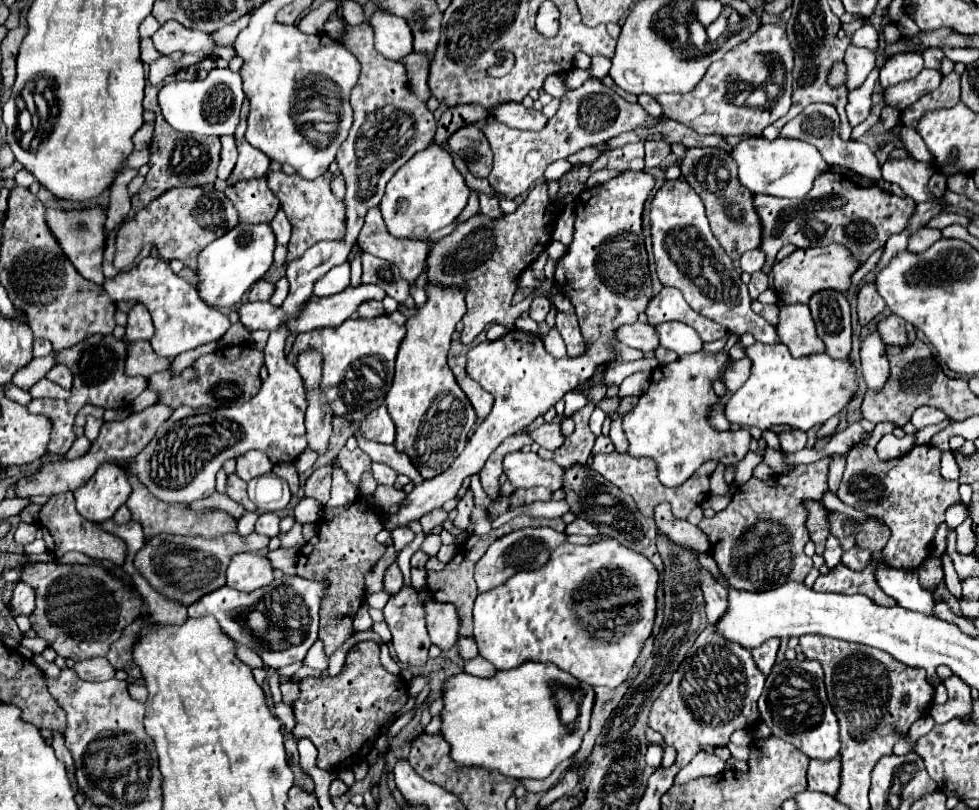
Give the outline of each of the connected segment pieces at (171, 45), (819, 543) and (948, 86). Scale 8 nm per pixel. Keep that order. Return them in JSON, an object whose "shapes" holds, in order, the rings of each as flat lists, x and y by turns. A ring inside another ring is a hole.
{"shapes":[[[170,20,164,22,156,34,152,36,154,46,160,54,172,54,172,52,184,52,184,54,194,54,194,52,204,52,216,48,216,42,208,32,200,30,188,30,180,22]],[[804,500,804,506,808,510,806,528,810,532,810,538,816,544,816,552,822,554,826,538,830,534,830,510,824,508,824,504,820,504,816,500]],[[950,72,948,76,942,78,942,84,930,92,928,96,922,96,916,104,912,104,906,110,906,116,902,118,902,122,906,126,916,126,916,120,932,108,952,108,956,102,960,100,960,76,956,72]]]}

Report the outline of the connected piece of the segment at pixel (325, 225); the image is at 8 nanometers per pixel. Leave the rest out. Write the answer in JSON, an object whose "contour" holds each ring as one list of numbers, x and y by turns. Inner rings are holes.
{"contour":[[268,172,266,180,268,180,268,188,278,196,280,206,292,224,292,236,288,242,290,260,300,258,312,244,320,240,342,240,344,238,346,212,344,212,344,204,336,200,330,192,330,180,332,180,330,172,322,174,316,180,304,180,298,174,288,176,284,172]]}

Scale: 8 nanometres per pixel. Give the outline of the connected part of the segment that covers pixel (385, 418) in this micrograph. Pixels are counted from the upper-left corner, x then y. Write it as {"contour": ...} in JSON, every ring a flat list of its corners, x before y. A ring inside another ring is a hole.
{"contour":[[384,404,380,408,376,408,376,412,370,412,360,422,360,434,366,440,376,440,376,442,382,442,382,444,394,444,396,426,394,426]]}

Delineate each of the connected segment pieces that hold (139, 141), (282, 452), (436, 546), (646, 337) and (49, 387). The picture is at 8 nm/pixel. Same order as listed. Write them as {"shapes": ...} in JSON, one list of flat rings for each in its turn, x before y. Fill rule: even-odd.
{"shapes":[[[144,124,132,138,134,150,144,150,148,146,148,140,152,138,152,124]],[[282,322,276,330,270,332,268,344,264,348,266,354,266,368,268,368,268,380,262,382,260,392,242,406,234,408,188,408,180,406,174,410,174,414,164,422,164,426,158,428,154,440,140,452,136,458,136,464,132,466,132,472,138,474,140,482,148,486,156,498,164,502,194,502,198,498,208,498,214,494,214,480,216,472,222,468,222,464,228,458,238,458,246,454,248,450,260,450,268,454,268,458,274,464,280,462,294,462,302,450,306,448,306,428,304,428,304,414,306,414,306,388,302,384,300,374,296,368,286,364,284,360,284,342,288,338,288,326]],[[428,534,426,536,426,540,422,542,422,550,424,552,438,552,440,550,440,546,442,546,442,540,440,540,440,534]],[[642,322,624,324,624,326,616,328,614,336,616,336,618,342,622,342,626,346,632,346,632,348,638,348,642,352,650,352,650,350,658,348,656,332,652,332,650,324,642,324]],[[42,378,40,382,36,382,32,388,30,388,30,394,32,398,70,398,70,392,60,388,58,384,50,382,48,378]]]}

